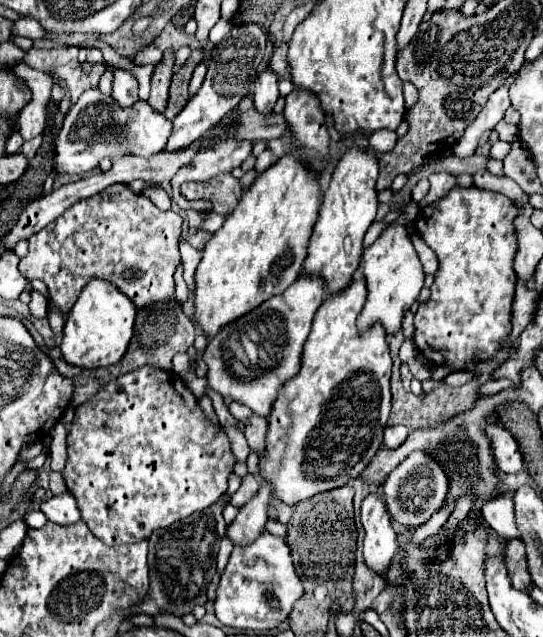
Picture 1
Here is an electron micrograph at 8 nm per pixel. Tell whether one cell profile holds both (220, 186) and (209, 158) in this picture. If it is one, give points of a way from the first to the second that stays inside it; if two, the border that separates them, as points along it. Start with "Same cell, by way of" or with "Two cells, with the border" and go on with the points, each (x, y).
Two cells, with the border (189, 182), (205, 182), (208, 180), (212, 180), (214, 176), (218, 176), (221, 173), (231, 172)

